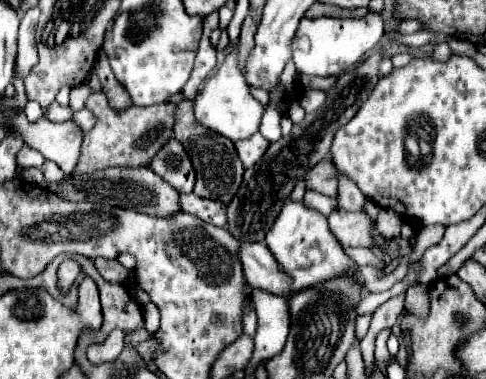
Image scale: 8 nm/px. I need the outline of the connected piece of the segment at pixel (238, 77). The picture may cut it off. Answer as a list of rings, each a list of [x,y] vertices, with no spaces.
[[[234,45],[232,51],[226,55],[222,67],[206,81],[204,89],[194,99],[194,117],[202,127],[230,141],[240,141],[240,139],[252,137],[258,131],[262,113],[264,113],[264,107],[248,91],[248,85],[238,65],[238,45]]]

